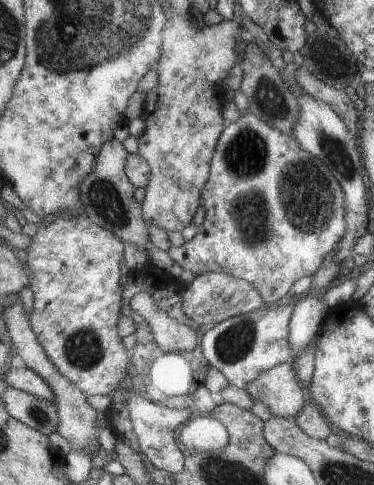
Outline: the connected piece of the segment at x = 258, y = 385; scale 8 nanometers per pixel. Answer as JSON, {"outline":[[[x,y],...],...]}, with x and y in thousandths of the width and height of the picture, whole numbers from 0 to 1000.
{"outline":[[[757,746],[693,771],[652,804],[703,831],[730,862],[786,864],[818,823],[813,800],[789,784],[783,751]]]}

